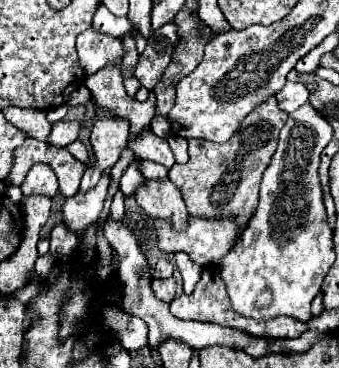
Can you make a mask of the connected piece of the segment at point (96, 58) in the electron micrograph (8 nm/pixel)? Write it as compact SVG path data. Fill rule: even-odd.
M91 27L77 37L79 63L87 73L95 73L105 65L123 63L123 39L103 35Z

